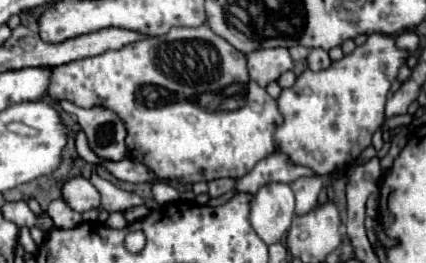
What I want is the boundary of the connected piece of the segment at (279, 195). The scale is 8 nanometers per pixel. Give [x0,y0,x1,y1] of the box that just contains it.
[249,184,295,244]

